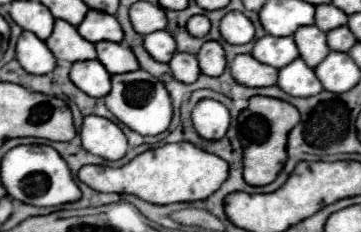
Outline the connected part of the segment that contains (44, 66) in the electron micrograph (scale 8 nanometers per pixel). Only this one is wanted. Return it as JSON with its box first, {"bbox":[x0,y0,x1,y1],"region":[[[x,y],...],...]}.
{"bbox":[16,31,56,75],"region":[[[22,31],[18,37],[16,61],[32,75],[46,75],[56,67],[56,59],[46,43],[30,31]]]}

